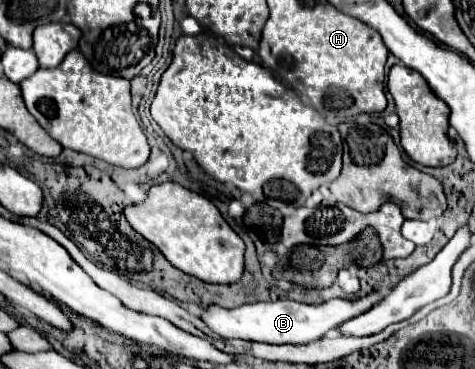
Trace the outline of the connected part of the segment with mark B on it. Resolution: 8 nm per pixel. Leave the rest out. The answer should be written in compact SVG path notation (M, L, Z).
M372 292L366 298L348 302L342 298L328 300L324 304L312 306L312 304L300 304L288 298L276 300L276 302L256 302L256 304L244 304L234 310L224 310L218 306L210 306L204 310L202 318L206 324L220 334L222 338L242 338L242 340L252 340L252 342L266 342L266 344L306 344L310 340L318 340L326 336L328 330L340 326L342 322L366 312L372 304L376 304L386 292Z

